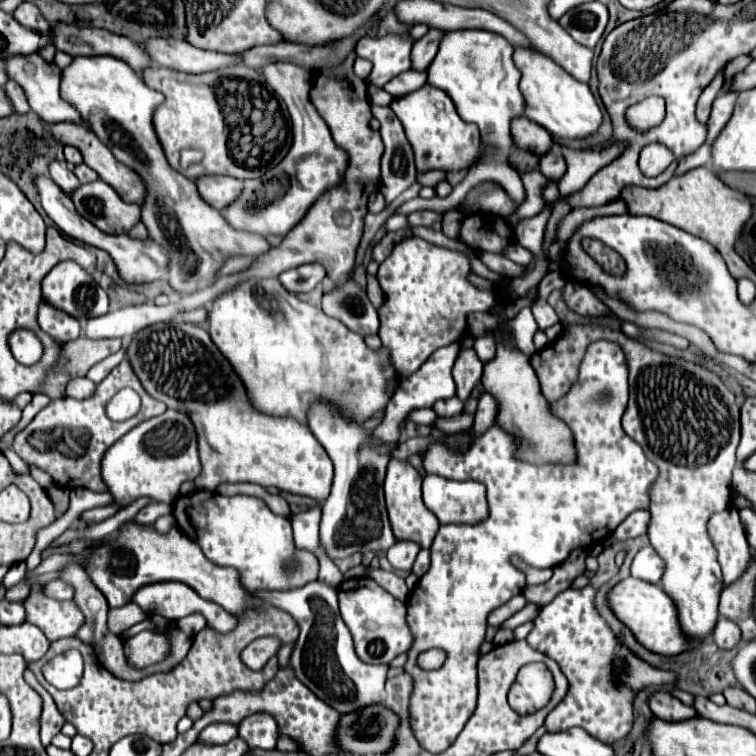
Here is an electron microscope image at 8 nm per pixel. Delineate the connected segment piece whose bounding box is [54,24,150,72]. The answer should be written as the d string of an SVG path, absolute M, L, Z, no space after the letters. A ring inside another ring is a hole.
M58 24L54 30L54 46L70 56L114 56L124 60L134 72L150 68L150 54L142 44L100 28Z

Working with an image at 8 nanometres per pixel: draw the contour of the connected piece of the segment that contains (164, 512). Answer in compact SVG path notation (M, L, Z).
M150 502L148 506L144 506L144 508L132 518L132 522L134 522L134 524L140 524L140 526L150 526L150 524L154 524L160 516L168 516L168 514L172 514L172 506L170 506L170 504Z

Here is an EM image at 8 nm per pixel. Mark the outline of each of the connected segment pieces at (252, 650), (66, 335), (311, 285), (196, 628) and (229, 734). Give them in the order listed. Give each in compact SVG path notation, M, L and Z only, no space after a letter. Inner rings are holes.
M266 636L266 638L260 638L260 640L254 640L244 652L242 652L242 662L252 668L252 670L260 670L268 658L272 654L276 654L280 648L280 642L274 638L274 636Z
M42 300L40 308L38 308L38 326L40 326L40 330L44 330L60 342L76 340L80 336L80 322L74 316L70 316L62 310L56 310L46 300Z
M302 264L298 268L290 268L290 270L282 272L278 280L282 282L282 286L288 292L300 294L300 292L314 290L316 284L320 284L324 276L326 276L326 272L320 264Z
M190 614L184 620L176 620L176 626L190 636L196 636L200 630L206 628L206 618L202 618L202 614Z
M214 722L200 732L200 738L206 738L206 742L228 742L234 736L238 736L238 726L230 722Z

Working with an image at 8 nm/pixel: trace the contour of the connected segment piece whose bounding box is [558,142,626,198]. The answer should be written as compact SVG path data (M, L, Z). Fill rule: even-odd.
M624 142L612 144L602 152L582 152L582 150L572 150L572 148L564 146L562 154L568 162L568 170L566 170L564 178L558 182L558 188L562 192L560 198L578 192L592 178L594 172L598 172L602 166L616 160L622 154L624 146L626 146ZM564 190L566 190L566 194L564 194Z

